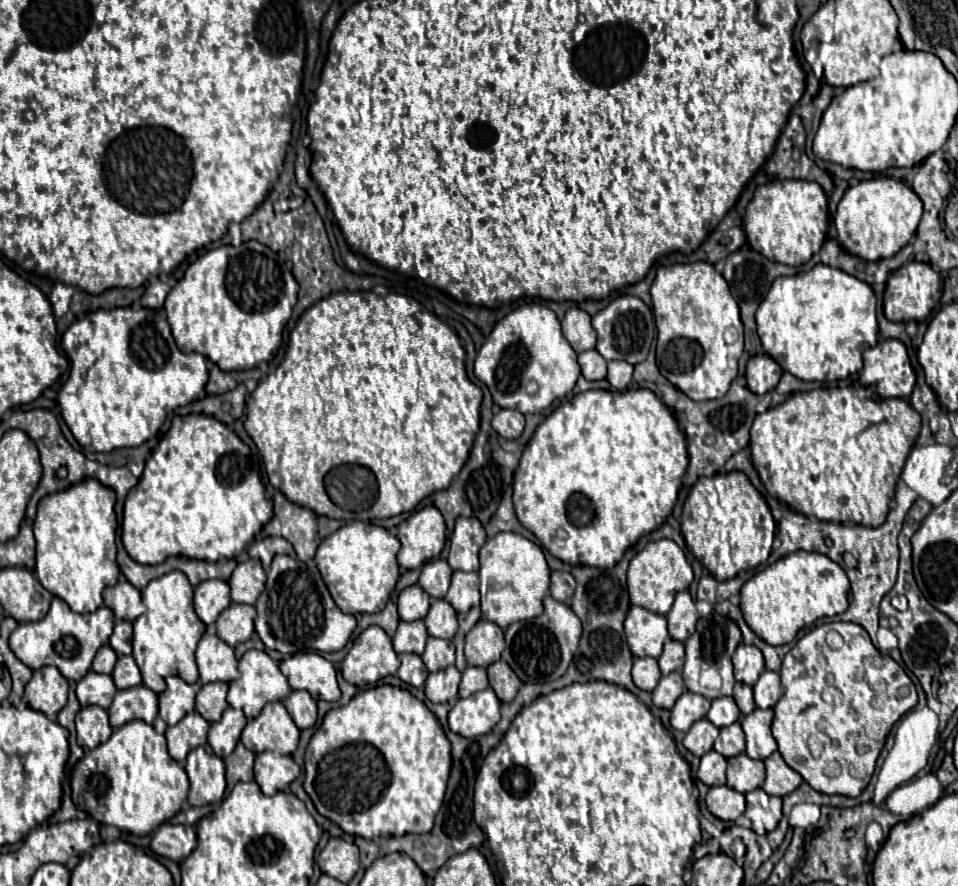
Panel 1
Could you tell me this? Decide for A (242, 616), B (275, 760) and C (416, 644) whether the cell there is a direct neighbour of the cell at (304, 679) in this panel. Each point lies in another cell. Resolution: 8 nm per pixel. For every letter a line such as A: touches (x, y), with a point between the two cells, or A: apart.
A: apart
B: apart
C: apart

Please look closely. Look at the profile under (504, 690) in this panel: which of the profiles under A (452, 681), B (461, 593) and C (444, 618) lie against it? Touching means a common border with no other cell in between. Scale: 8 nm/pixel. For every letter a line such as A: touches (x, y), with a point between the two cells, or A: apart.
A: apart
B: apart
C: apart

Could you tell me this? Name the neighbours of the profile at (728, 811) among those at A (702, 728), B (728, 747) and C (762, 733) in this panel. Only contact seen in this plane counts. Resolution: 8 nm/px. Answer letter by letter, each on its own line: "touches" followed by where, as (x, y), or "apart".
A: apart
B: apart
C: apart

